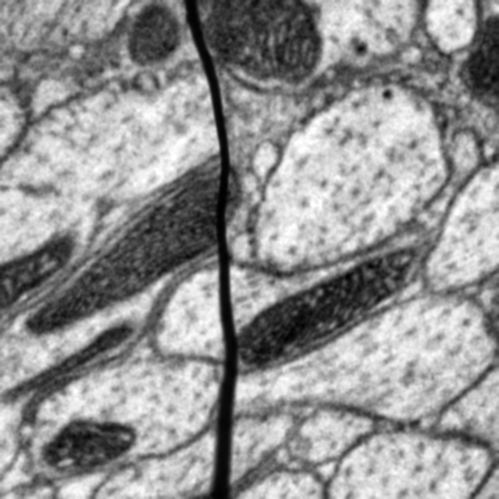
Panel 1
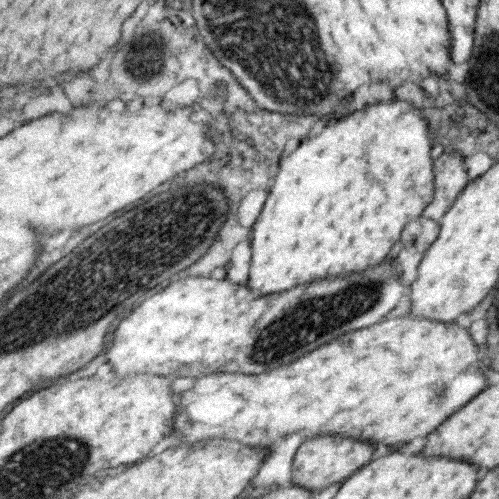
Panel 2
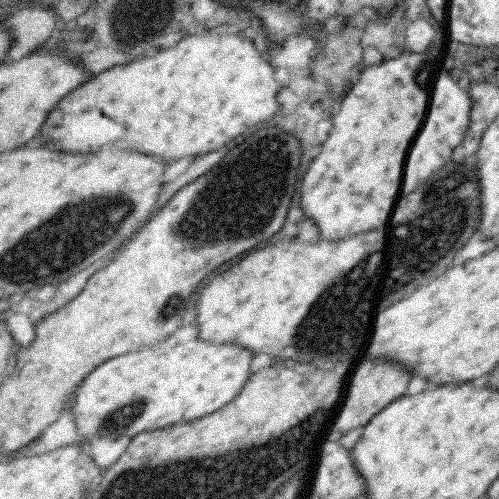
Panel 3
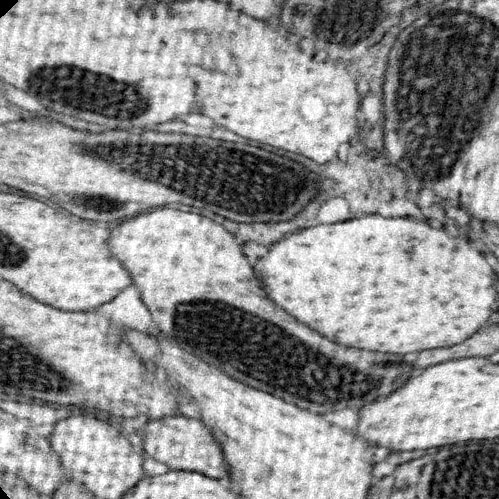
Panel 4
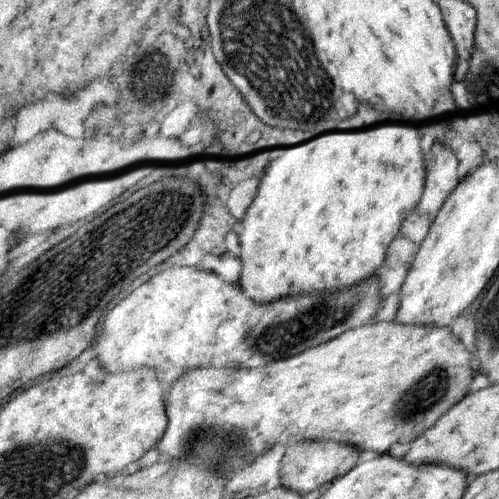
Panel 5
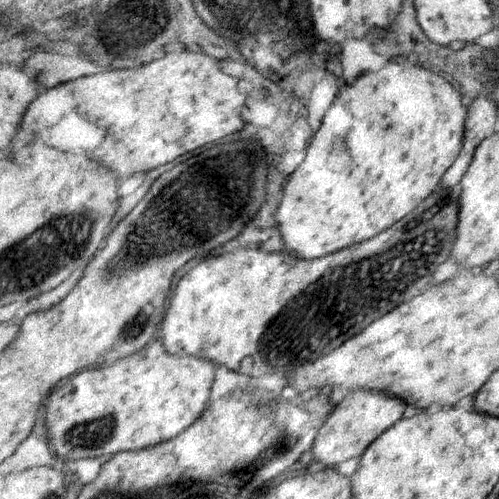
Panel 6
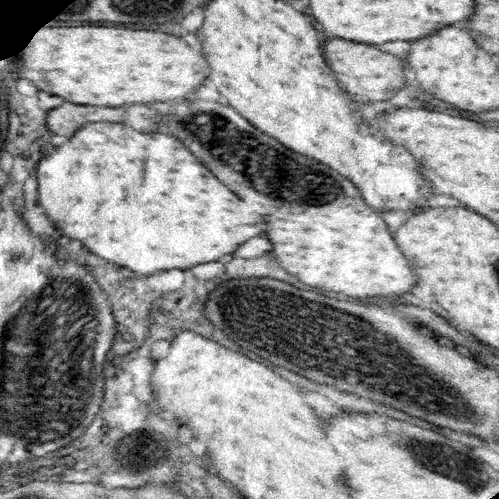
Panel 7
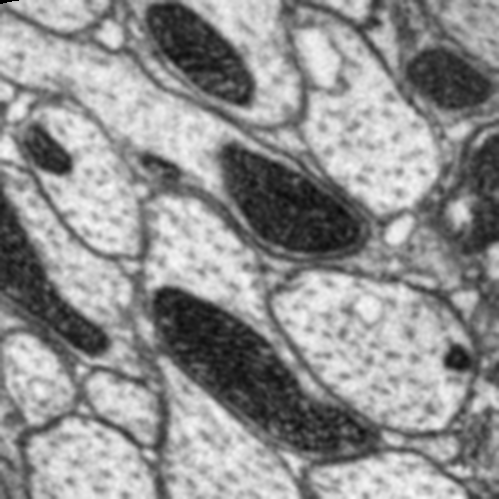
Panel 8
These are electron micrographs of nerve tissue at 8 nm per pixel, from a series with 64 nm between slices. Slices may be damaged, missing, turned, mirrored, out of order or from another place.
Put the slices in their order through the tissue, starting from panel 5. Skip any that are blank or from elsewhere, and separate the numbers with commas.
5, 2, 7, 1, 4, 6, 8, 3

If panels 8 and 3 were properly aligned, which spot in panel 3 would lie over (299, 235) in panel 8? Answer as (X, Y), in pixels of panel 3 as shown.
(259, 201)

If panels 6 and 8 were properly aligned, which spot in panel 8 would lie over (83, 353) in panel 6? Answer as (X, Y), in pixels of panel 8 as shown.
(109, 111)

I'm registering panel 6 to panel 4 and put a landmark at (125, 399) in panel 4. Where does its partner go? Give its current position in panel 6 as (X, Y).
(275, 456)

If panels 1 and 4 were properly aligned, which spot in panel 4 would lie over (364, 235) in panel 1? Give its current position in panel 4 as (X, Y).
(339, 334)

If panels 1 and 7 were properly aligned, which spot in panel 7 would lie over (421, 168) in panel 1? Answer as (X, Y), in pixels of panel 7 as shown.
(85, 145)

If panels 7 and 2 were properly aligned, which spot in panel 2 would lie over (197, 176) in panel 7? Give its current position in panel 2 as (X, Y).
(341, 252)

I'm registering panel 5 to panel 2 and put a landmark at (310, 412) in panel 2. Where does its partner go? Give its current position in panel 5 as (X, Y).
(306, 407)

